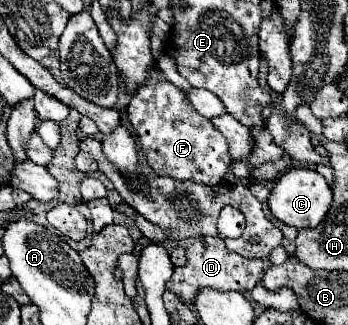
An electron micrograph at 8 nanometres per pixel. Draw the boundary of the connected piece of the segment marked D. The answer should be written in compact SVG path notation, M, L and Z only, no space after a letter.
M199 236L189 248L187 248L187 264L177 266L173 270L171 280L167 282L167 290L175 292L179 300L185 302L187 308L195 306L195 296L203 288L213 288L213 290L237 290L237 292L249 292L253 286L261 282L265 270L263 260L249 260L241 258L235 252L229 252L223 244L221 238L213 236Z

